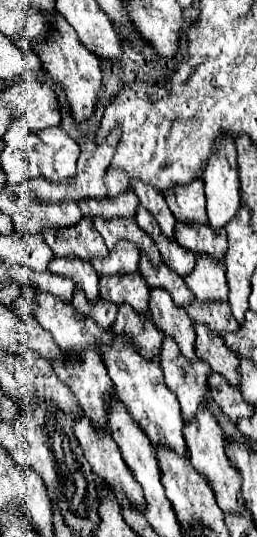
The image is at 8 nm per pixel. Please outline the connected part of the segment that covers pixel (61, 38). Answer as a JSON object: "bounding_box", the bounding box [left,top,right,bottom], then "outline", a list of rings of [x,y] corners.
{"bounding_box":[17,17,103,127],"outline":[[[63,17],[57,19],[57,29],[59,29],[57,35],[51,37],[51,39],[45,39],[45,41],[39,41],[39,43],[21,39],[21,41],[17,41],[17,45],[23,51],[33,51],[39,57],[45,71],[63,89],[63,93],[67,97],[67,103],[69,103],[69,109],[71,109],[73,125],[81,127],[89,117],[93,117],[95,105],[97,105],[97,95],[99,95],[99,91],[103,87],[101,61],[91,51],[87,51],[83,47],[83,43],[77,39],[75,29]]]}

